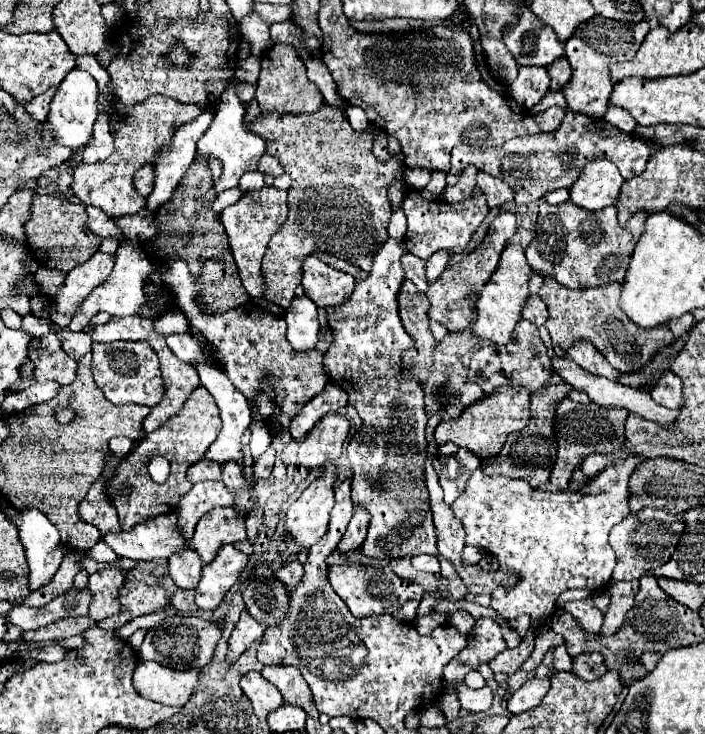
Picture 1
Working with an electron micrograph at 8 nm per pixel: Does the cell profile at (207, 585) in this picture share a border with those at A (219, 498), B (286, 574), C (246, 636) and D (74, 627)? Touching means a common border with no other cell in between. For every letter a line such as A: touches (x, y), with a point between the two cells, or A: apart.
A: apart
B: apart
C: apart
D: apart

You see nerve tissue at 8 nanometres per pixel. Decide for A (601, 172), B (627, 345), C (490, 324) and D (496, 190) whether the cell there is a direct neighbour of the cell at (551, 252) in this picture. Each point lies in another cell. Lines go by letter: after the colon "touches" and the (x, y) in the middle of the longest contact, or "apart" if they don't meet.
A: touches (588, 209)
B: touches (579, 288)
C: touches (527, 260)
D: apart

